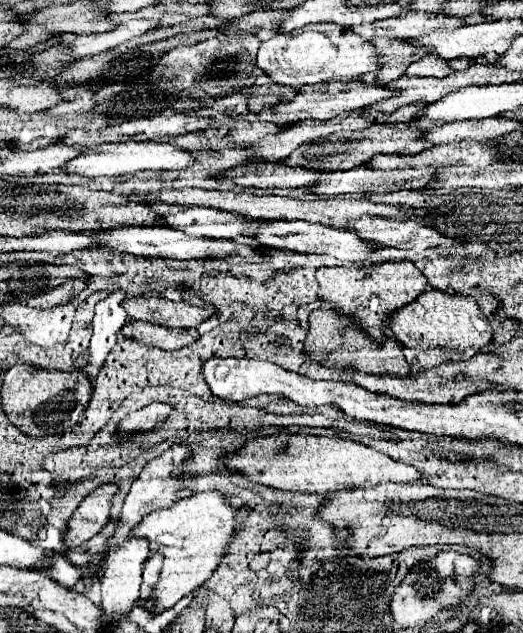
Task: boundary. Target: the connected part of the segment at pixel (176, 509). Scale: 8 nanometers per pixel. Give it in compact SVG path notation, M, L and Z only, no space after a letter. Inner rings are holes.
M196 493L178 501L170 509L154 511L142 519L132 535L146 537L150 541L150 549L164 555L164 567L152 591L158 611L172 607L216 573L248 513L248 507L232 507L222 493Z

